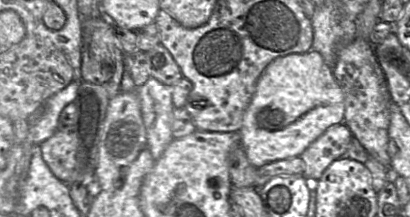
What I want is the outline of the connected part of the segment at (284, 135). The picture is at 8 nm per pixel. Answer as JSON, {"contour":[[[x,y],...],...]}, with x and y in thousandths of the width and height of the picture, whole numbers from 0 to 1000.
{"contour":[[[761,226],[746,244],[678,263],[649,309],[627,378],[624,419],[585,594],[588,668],[610,751],[634,774],[659,747],[734,719],[805,581],[834,567],[839,530],[837,419],[810,332],[810,309],[778,240]]]}

